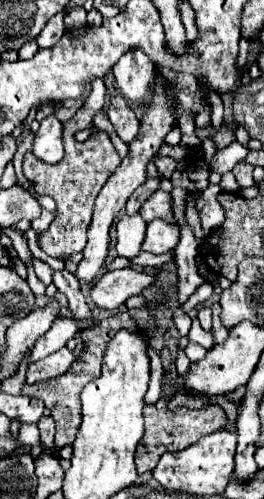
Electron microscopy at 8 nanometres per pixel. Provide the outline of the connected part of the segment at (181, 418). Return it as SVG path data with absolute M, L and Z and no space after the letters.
M145 405L143 409L145 418L145 438L143 444L137 446L137 454L135 454L135 464L137 464L137 472L151 472L155 468L155 464L159 462L163 452L173 452L173 450L183 450L189 444L193 444L195 440L203 438L205 434L211 434L215 430L221 430L225 424L225 412L221 406L209 406L205 410L189 410L189 408L179 408L175 412L159 412L155 405Z

